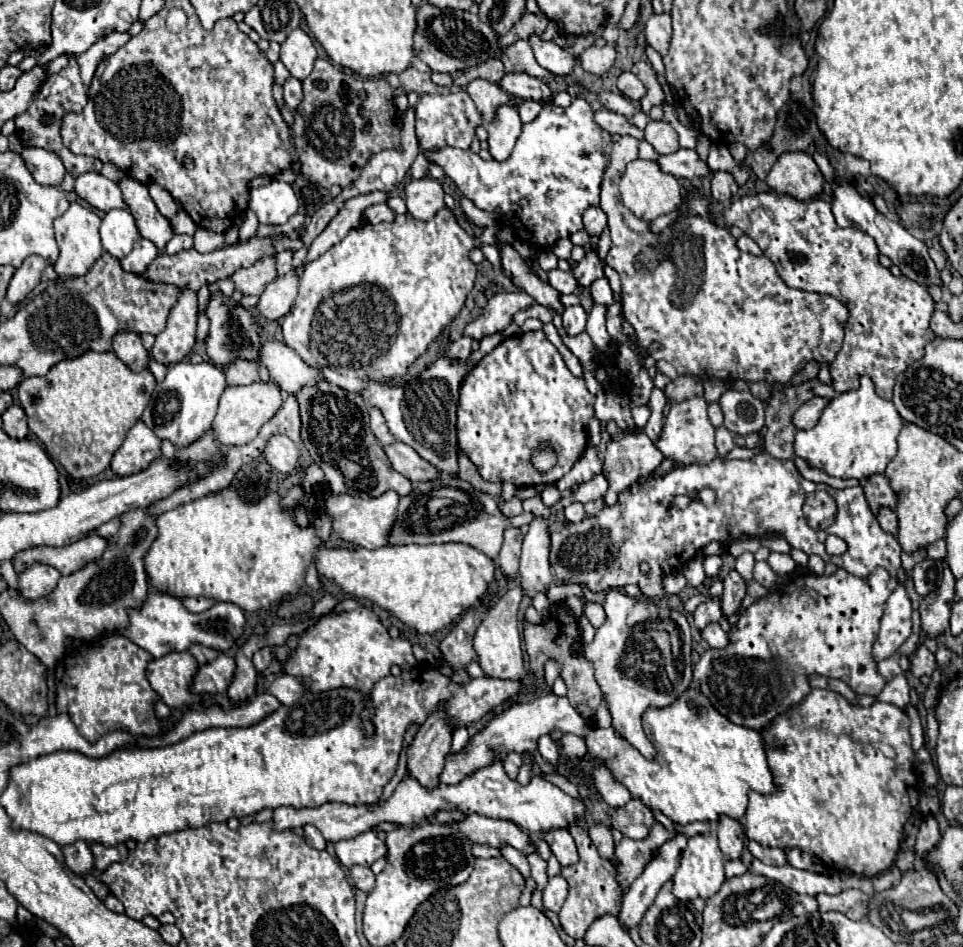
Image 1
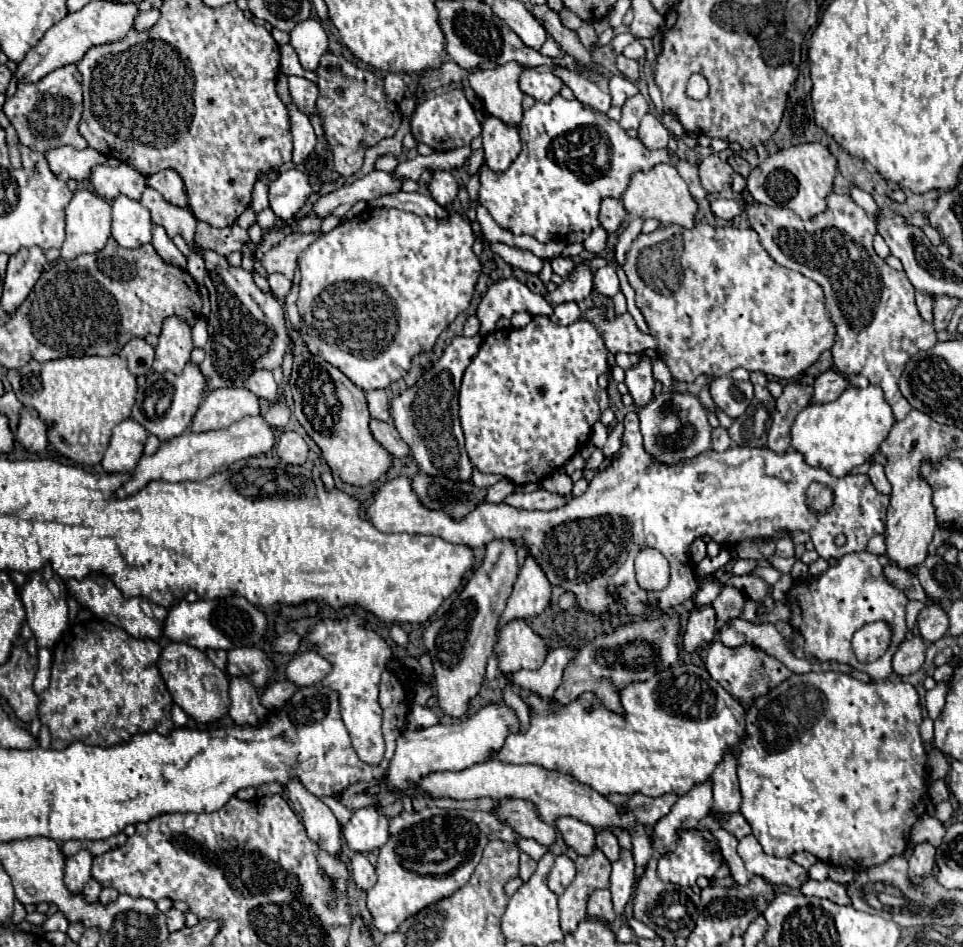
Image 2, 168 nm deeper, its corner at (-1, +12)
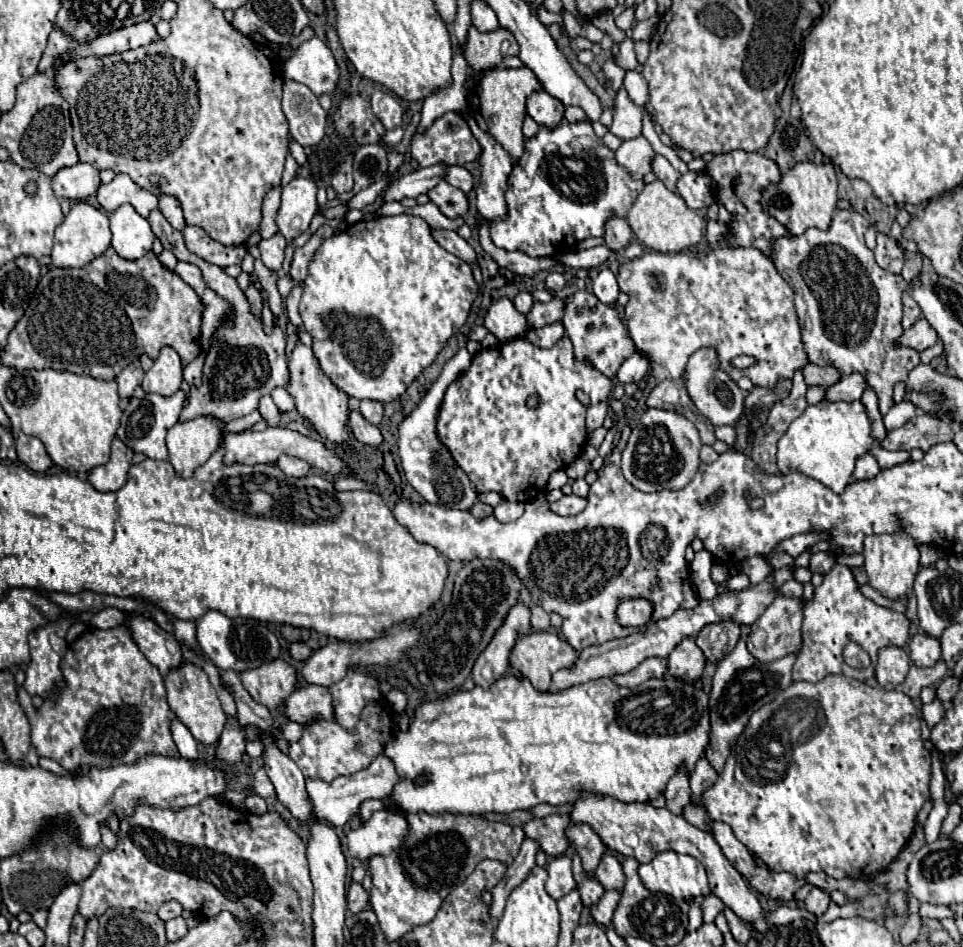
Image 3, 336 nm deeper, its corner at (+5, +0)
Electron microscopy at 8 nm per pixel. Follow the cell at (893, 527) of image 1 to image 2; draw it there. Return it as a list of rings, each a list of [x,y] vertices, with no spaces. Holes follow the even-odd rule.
[[[871,464],[867,476],[871,478],[873,486],[875,486],[879,492],[883,492],[883,494],[889,494],[889,492],[891,492],[891,484],[889,484],[889,480],[885,478],[885,470],[883,470],[881,464]]]

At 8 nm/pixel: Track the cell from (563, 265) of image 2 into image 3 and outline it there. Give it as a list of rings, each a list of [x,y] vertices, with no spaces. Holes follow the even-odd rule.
[[[551,272],[551,274],[547,276],[547,280],[545,280],[545,286],[547,286],[549,290],[553,290],[553,292],[563,290],[563,286],[565,286],[565,278],[563,278],[563,274],[559,274],[559,272]]]

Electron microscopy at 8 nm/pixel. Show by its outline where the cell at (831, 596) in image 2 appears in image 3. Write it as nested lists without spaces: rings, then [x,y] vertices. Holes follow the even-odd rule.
[[[835,564],[825,576],[823,584],[815,588],[811,600],[803,604],[803,626],[801,626],[801,652],[795,662],[795,680],[819,682],[827,674],[845,674],[849,678],[867,682],[875,676],[877,654],[887,646],[905,646],[909,638],[909,620],[903,612],[895,612],[877,606],[859,592],[859,584],[849,566]],[[847,642],[857,642],[871,656],[871,666],[855,670],[843,662],[843,648]]]

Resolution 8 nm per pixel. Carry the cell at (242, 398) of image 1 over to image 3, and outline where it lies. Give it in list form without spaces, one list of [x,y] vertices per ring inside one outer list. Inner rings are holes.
[[[197,416],[193,420],[177,422],[167,434],[169,460],[175,472],[189,478],[217,452],[223,434],[225,422],[215,422],[215,416]]]

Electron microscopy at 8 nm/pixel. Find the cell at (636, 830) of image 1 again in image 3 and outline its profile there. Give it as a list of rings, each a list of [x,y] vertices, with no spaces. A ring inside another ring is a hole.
[[[681,772],[681,776],[673,776],[669,780],[667,790],[665,790],[665,808],[671,810],[673,814],[681,816],[683,808],[691,802],[691,792],[689,792],[689,778]]]

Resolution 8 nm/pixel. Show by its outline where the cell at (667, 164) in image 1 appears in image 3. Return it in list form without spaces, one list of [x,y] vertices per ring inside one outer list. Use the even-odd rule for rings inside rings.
[[[565,118],[555,126],[539,126],[533,138],[525,140],[525,152],[519,158],[509,176],[509,188],[505,192],[507,216],[489,222],[489,234],[495,246],[503,250],[519,250],[527,256],[551,256],[555,252],[567,252],[575,240],[585,240],[591,236],[603,236],[605,220],[617,216],[623,218],[631,208],[635,194],[641,192],[643,180],[635,180],[621,164],[615,160],[615,152],[609,150],[601,138],[595,136],[591,122],[567,122]]]

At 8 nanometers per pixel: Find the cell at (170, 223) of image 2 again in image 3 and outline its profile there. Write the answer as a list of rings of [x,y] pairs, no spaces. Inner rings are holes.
[[[159,210],[149,214],[149,224],[153,234],[161,240],[163,248],[171,250],[177,260],[189,262],[199,266],[205,284],[215,290],[225,302],[229,302],[229,318],[215,330],[211,336],[211,348],[207,350],[203,378],[199,386],[191,386],[189,390],[189,404],[181,412],[181,420],[191,420],[201,414],[213,414],[221,420],[233,420],[251,414],[257,408],[257,400],[263,394],[269,394],[275,386],[287,386],[289,370],[287,370],[287,356],[285,356],[285,334],[283,330],[273,324],[271,334],[263,330],[263,320],[251,312],[251,304],[245,298],[245,292],[239,288],[237,280],[225,274],[223,268],[207,264],[193,252],[185,248],[183,234],[175,230]]]

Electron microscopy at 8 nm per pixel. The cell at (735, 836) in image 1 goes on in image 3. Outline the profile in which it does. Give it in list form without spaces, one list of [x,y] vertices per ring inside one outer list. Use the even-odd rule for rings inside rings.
[[[741,634],[741,640],[737,642],[735,650],[729,652],[717,666],[717,672],[713,676],[713,690],[711,690],[711,700],[709,700],[709,708],[711,708],[711,742],[709,748],[705,752],[705,758],[709,760],[709,764],[715,768],[717,774],[723,772],[725,760],[729,756],[729,750],[733,746],[733,742],[737,740],[737,736],[743,732],[749,716],[765,706],[769,700],[773,700],[777,696],[777,692],[785,690],[791,684],[791,668],[795,664],[795,654],[787,654],[775,662],[763,664],[759,660],[755,660],[747,646],[745,646],[745,634]]]

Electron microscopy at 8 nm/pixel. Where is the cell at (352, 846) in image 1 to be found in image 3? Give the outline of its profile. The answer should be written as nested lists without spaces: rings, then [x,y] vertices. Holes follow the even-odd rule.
[[[373,812],[369,820],[361,822],[347,834],[349,854],[357,860],[367,860],[375,854],[387,856],[393,848],[397,848],[397,844],[401,844],[405,828],[407,824],[401,812]]]

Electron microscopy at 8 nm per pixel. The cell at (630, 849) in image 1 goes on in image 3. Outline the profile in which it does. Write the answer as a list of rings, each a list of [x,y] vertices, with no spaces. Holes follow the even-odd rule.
[[[605,890],[603,898],[591,908],[591,916],[595,918],[595,922],[601,924],[601,926],[609,926],[611,920],[613,920],[613,914],[617,910],[619,900],[621,900],[619,890]]]

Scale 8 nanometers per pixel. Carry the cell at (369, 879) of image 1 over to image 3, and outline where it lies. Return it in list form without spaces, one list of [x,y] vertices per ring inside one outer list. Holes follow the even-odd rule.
[[[355,880],[349,882],[349,888],[347,888],[347,904],[349,904],[349,910],[353,914],[361,912],[367,908],[367,902],[369,902],[369,892]]]

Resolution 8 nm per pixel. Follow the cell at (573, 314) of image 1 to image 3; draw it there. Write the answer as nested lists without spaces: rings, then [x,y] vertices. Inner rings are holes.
[[[553,322],[553,324],[547,324],[543,328],[533,328],[527,332],[527,338],[533,340],[533,344],[541,346],[541,348],[551,348],[559,338],[563,338],[565,334],[565,328],[561,322]]]

